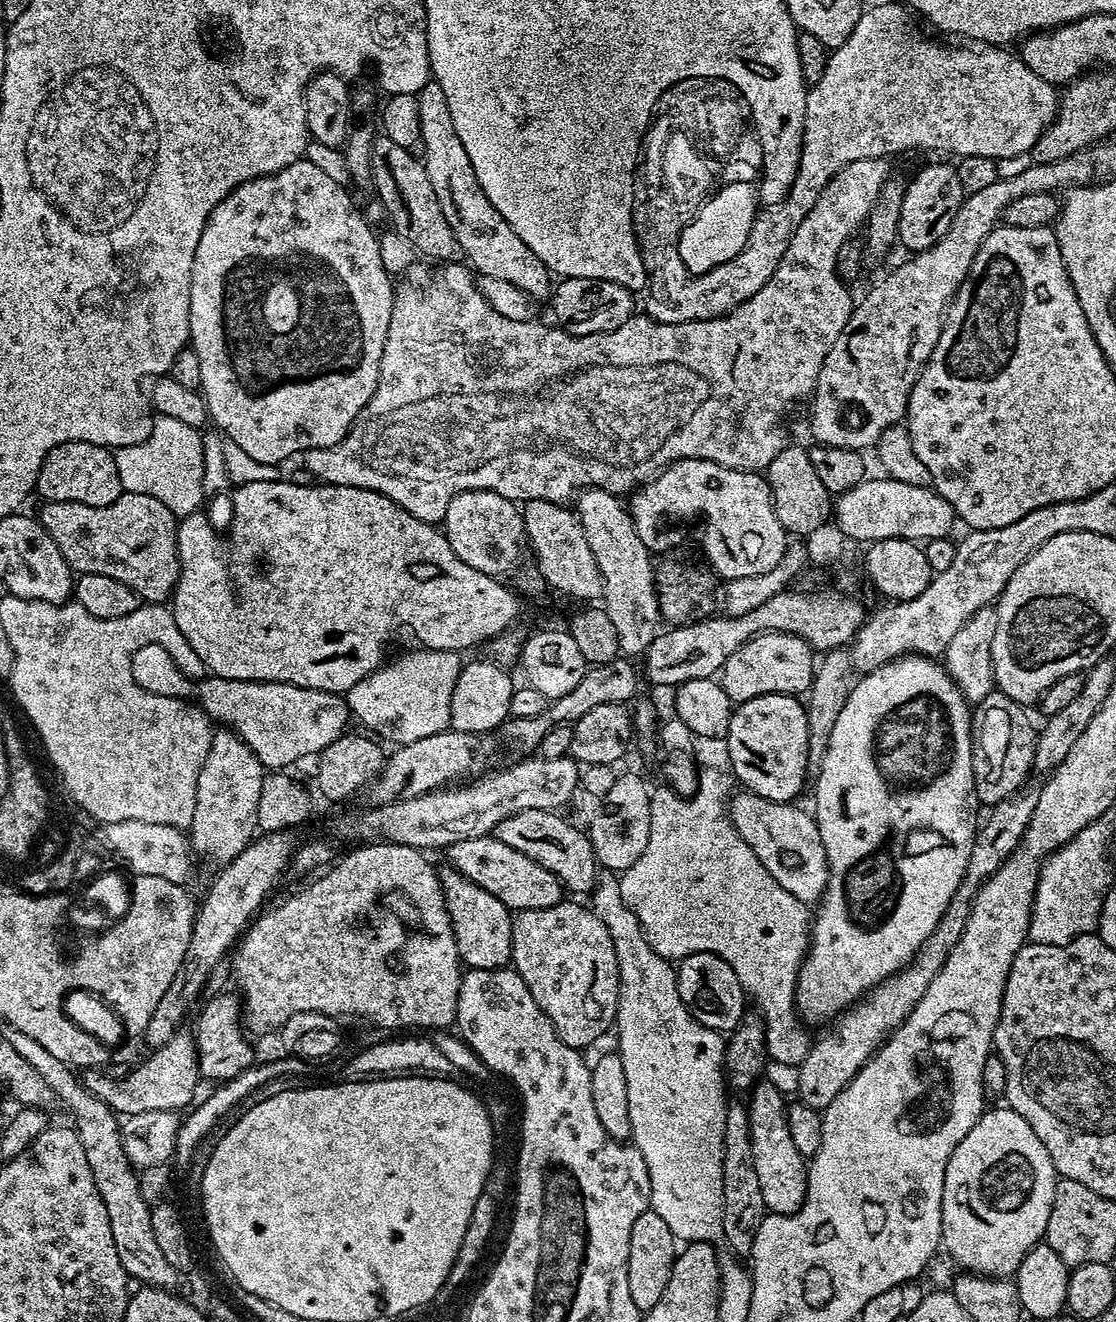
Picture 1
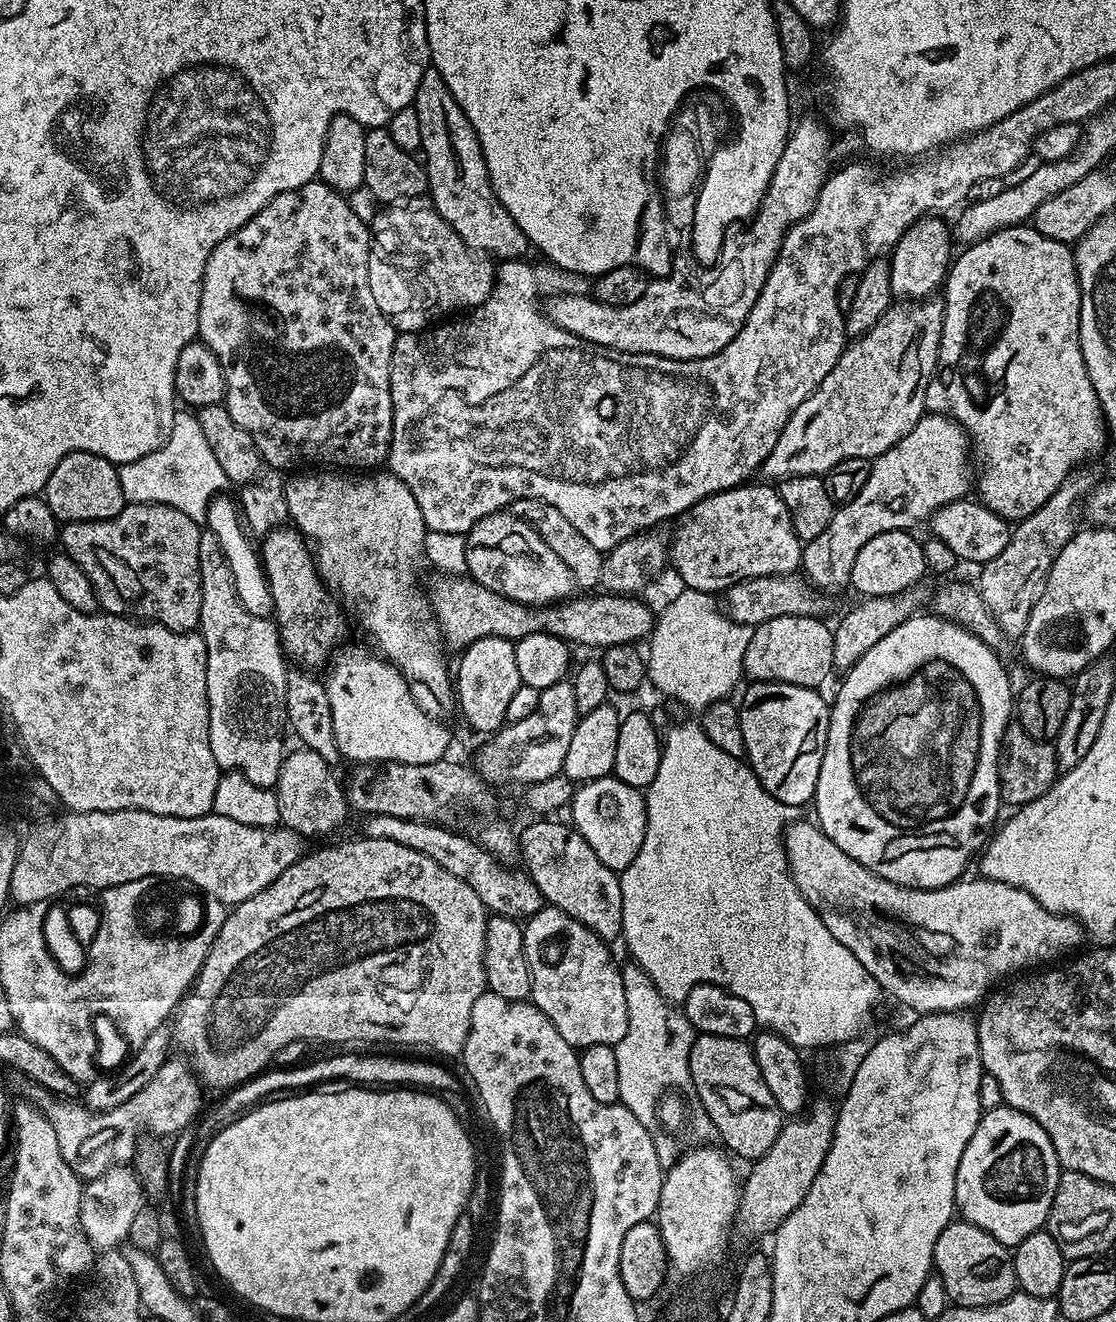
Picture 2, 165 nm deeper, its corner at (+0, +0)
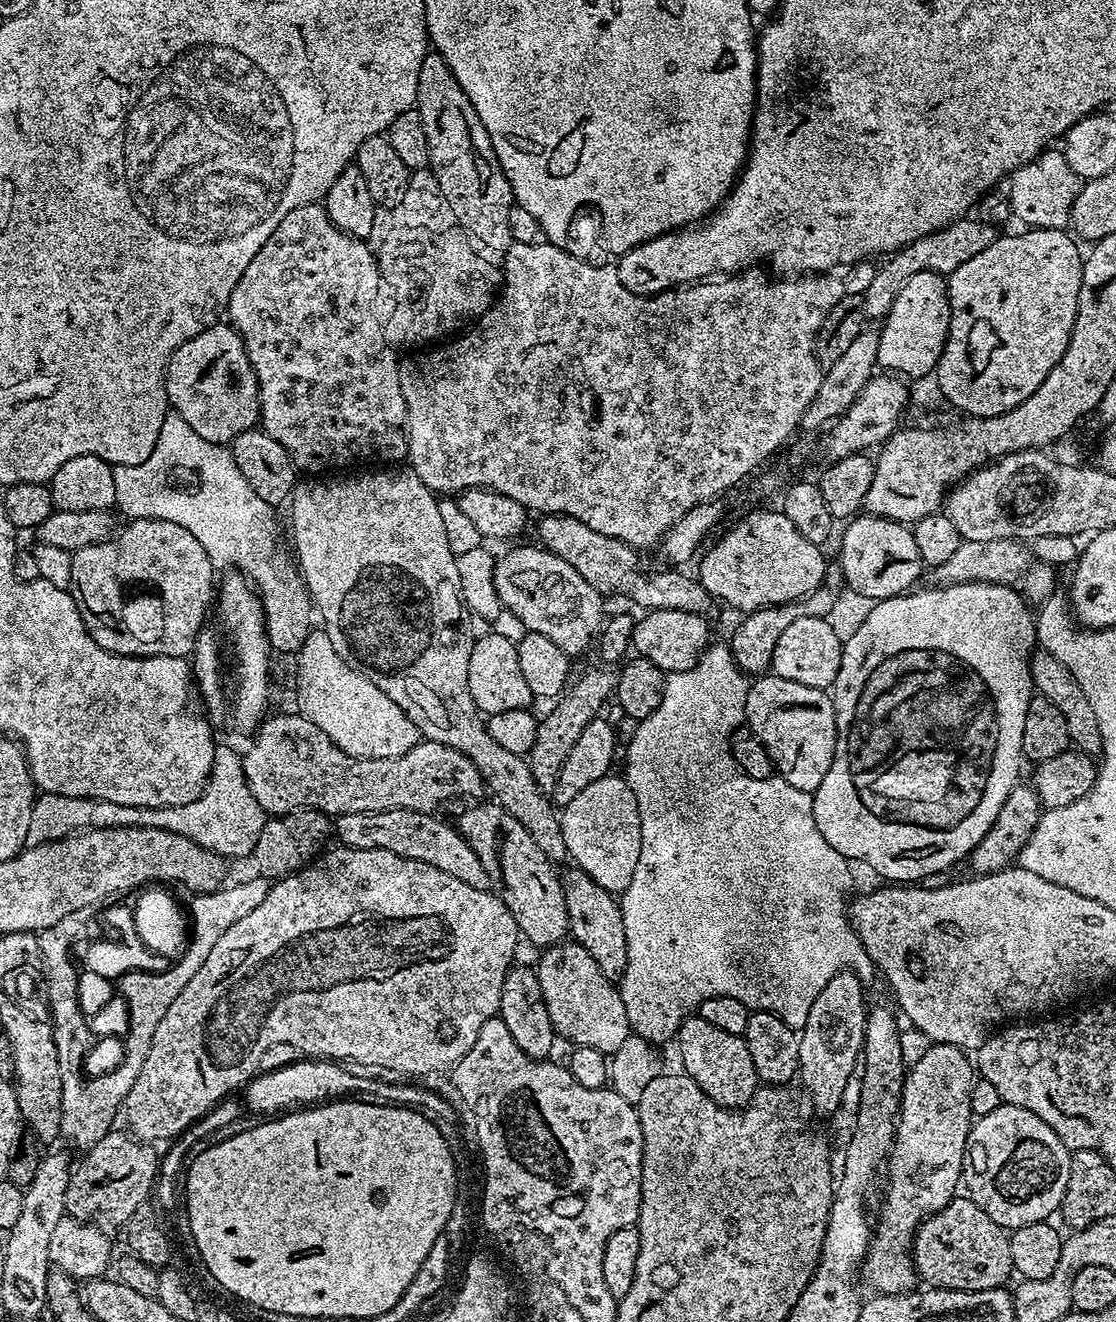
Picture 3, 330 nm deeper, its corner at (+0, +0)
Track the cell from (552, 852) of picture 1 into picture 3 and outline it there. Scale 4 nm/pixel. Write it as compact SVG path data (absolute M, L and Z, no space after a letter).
M575 866L569 869L568 873L563 873L562 885L571 939L582 945L594 962L598 962L598 970L602 970L608 980L619 982L626 970L626 926L622 926L619 899L598 886L598 882L582 869Z

